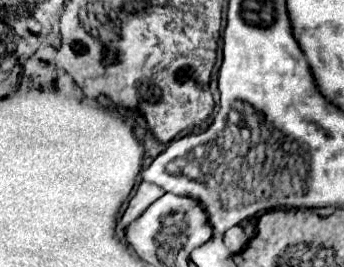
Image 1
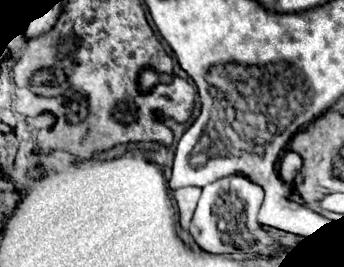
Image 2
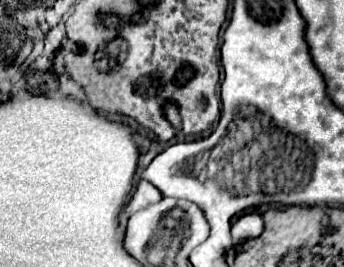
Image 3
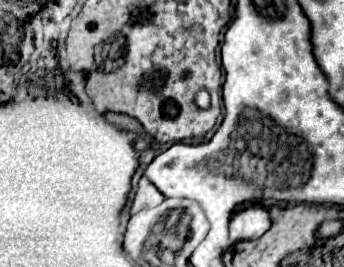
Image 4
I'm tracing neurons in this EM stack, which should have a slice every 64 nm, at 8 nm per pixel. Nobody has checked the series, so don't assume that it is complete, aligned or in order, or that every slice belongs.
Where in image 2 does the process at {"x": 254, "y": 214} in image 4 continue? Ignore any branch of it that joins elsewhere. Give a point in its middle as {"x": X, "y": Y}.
{"x": 292, "y": 163}

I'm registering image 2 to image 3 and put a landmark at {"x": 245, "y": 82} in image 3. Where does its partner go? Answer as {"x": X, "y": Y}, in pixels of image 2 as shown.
{"x": 200, "y": 49}

